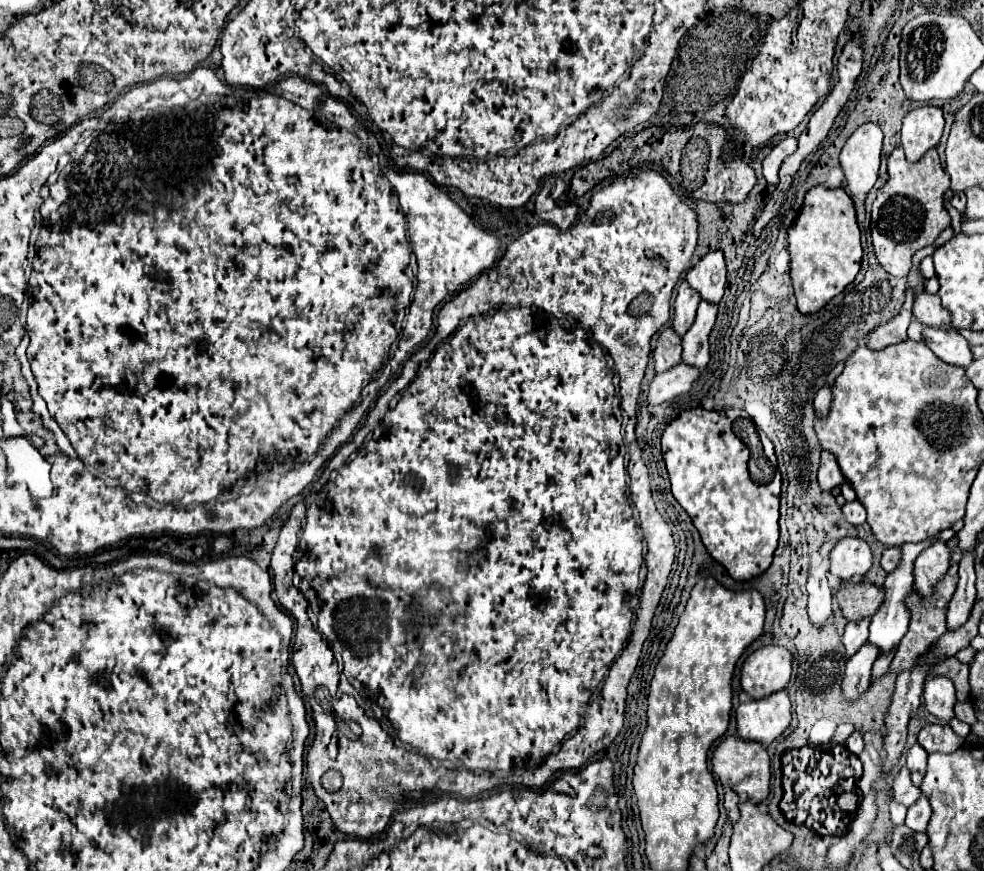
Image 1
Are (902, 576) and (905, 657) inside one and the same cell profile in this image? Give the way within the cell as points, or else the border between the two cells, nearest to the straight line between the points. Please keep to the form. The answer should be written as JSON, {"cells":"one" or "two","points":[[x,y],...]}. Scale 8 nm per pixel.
{"cells":"two","points":[[896,649],[908,631],[911,614],[910,609],[907,609],[906,606],[906,598],[913,591]]}

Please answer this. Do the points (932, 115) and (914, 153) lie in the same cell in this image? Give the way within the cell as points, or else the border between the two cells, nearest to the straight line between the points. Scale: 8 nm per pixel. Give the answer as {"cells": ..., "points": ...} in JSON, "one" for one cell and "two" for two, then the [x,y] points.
{"cells":"one","points":[[925,135]]}

